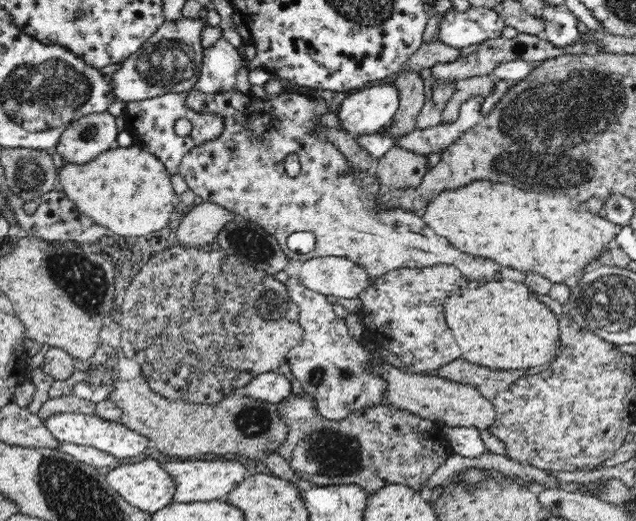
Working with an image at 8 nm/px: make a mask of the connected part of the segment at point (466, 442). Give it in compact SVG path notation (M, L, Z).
M444 425L442 431L448 437L452 450L465 458L477 458L488 450L475 427L448 427Z

